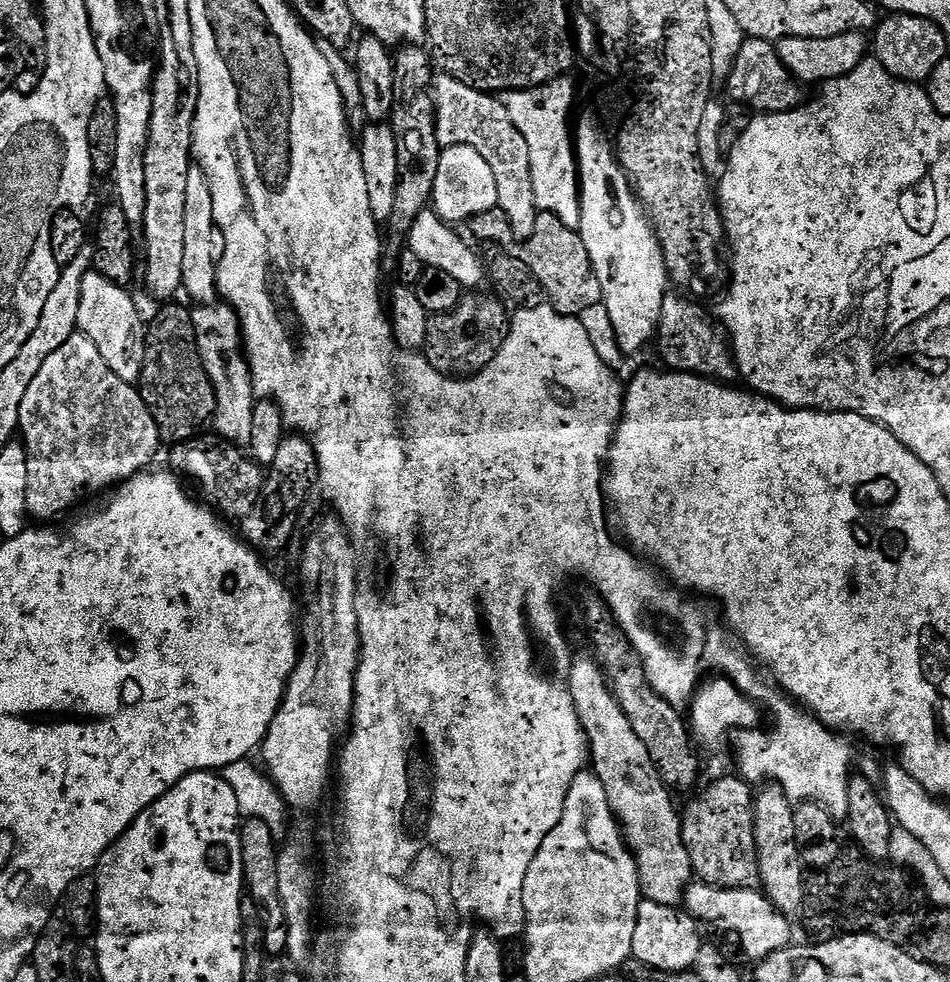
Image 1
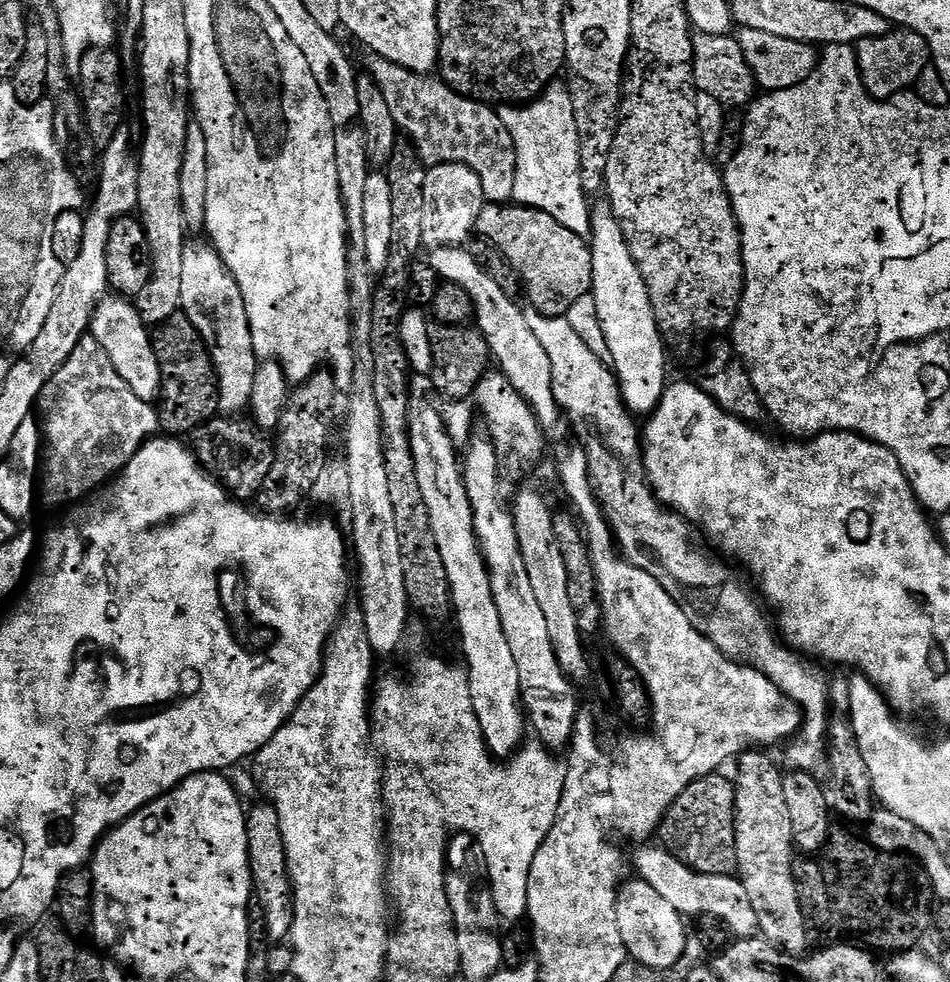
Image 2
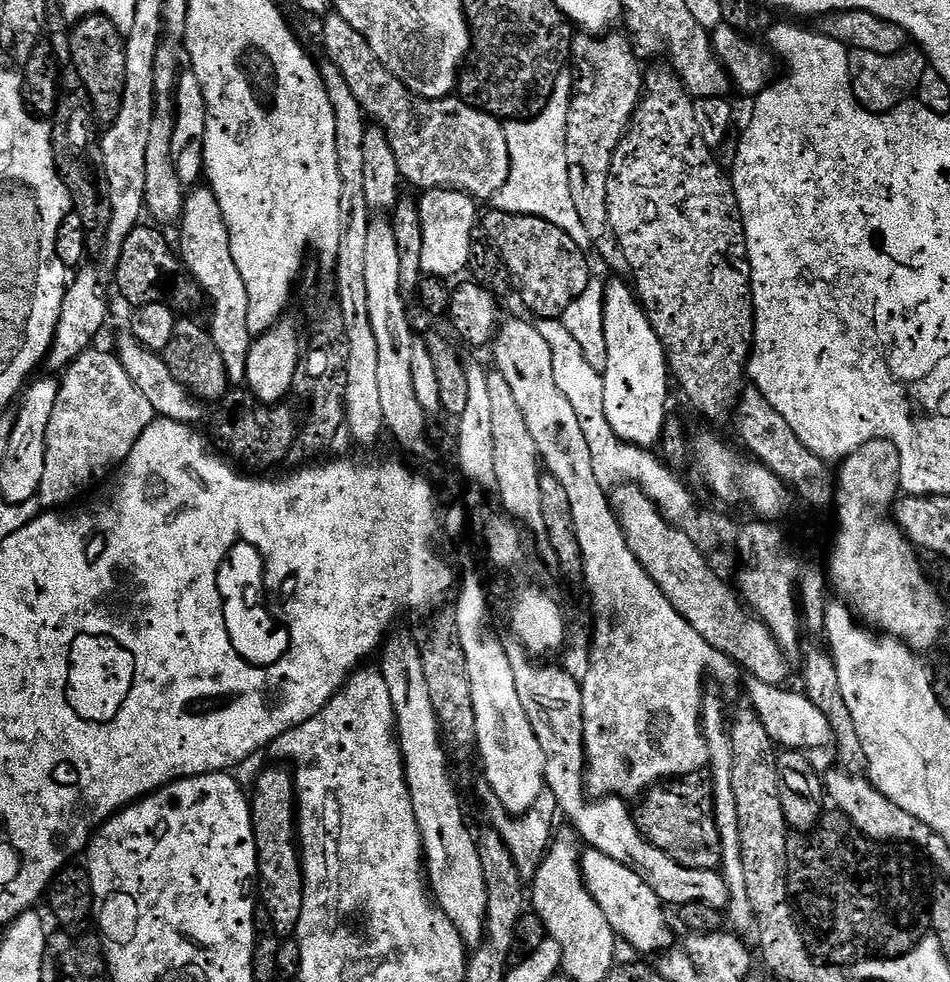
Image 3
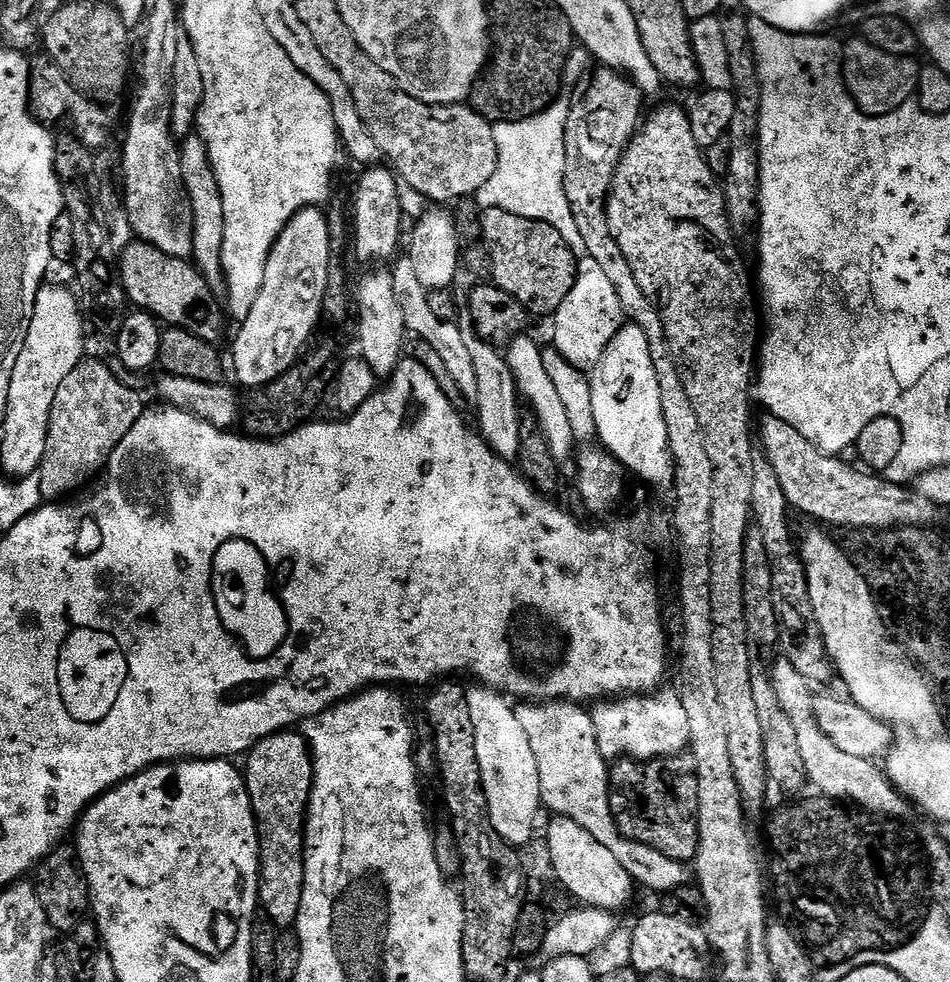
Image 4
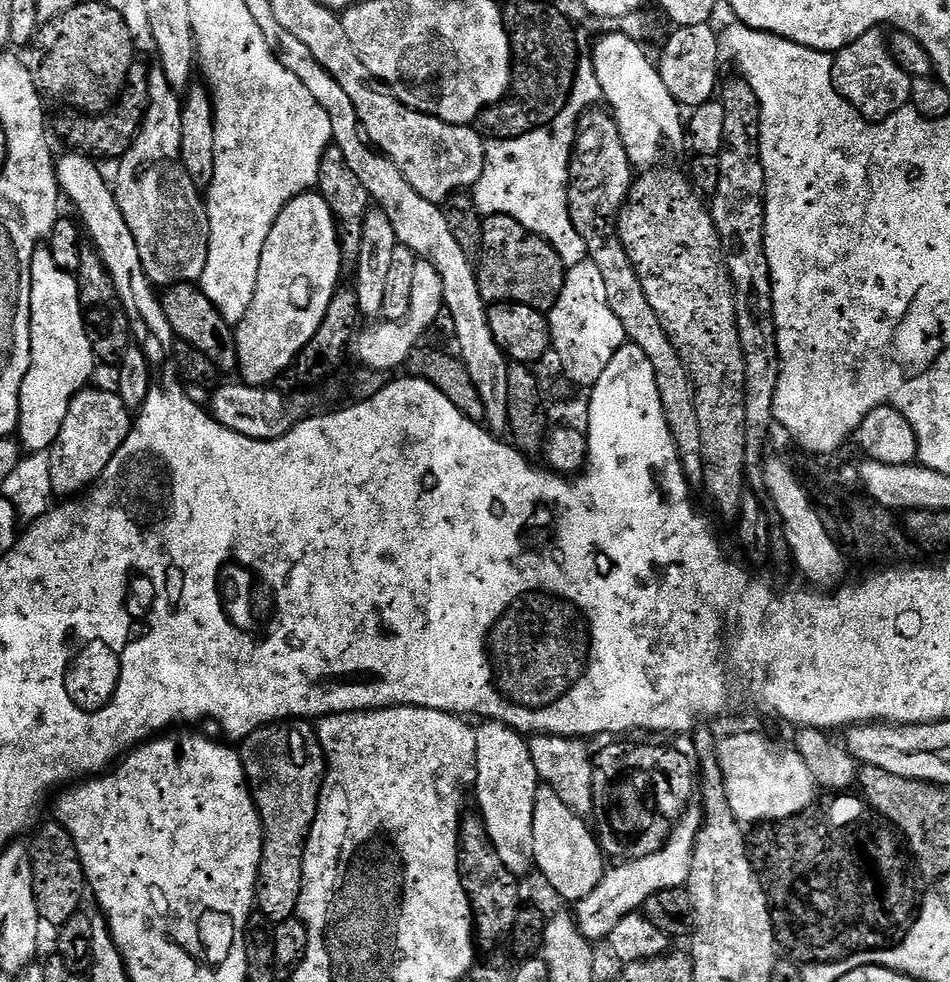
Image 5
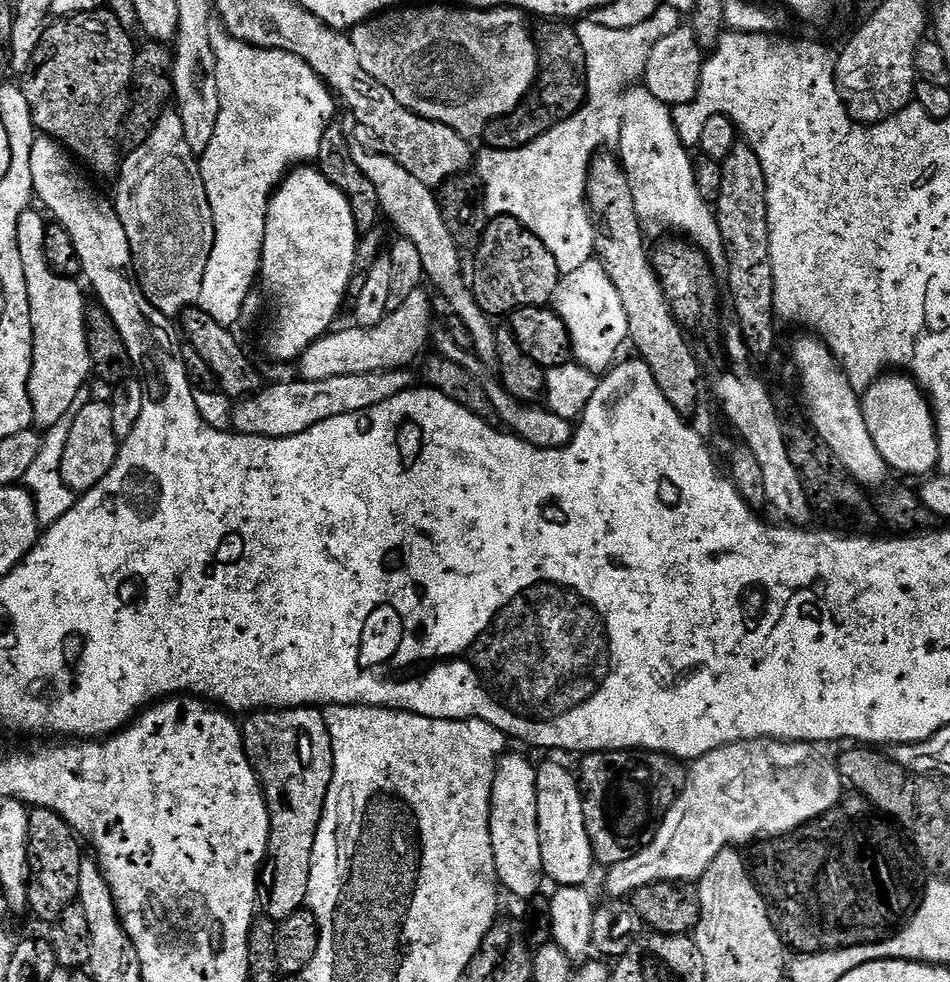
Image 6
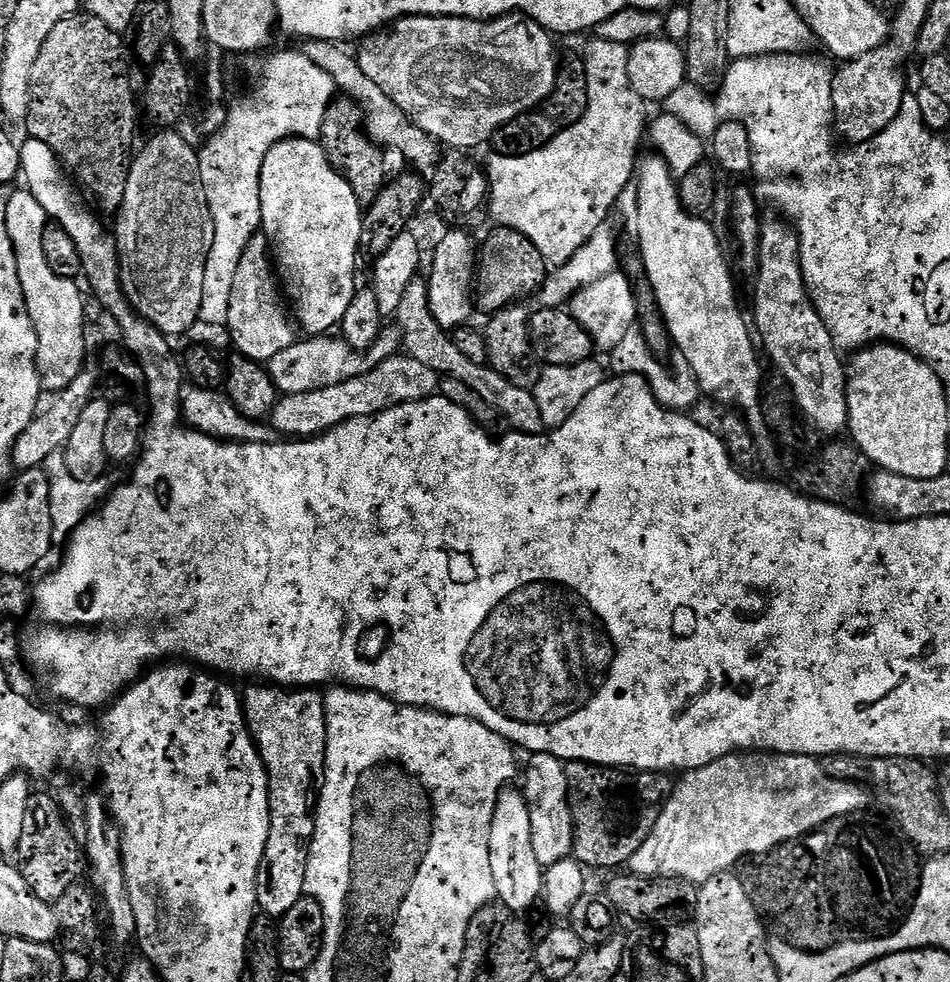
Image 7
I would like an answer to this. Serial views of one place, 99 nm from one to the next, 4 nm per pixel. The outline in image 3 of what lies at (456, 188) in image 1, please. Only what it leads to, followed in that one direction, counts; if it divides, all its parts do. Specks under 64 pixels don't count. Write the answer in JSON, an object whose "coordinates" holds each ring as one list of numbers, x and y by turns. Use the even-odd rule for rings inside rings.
{"coordinates":[[433,188,419,197,420,226,422,230,421,273,429,277,456,276,474,256,472,231,478,228,477,201,468,193,454,188]]}

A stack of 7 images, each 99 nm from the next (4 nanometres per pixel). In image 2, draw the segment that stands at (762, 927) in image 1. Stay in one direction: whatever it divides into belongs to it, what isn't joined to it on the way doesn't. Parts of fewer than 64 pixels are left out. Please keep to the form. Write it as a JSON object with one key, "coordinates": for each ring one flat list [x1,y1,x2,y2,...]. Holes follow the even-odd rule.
{"coordinates":[[640,846,636,852,636,868,639,879,646,881,674,910,678,910,685,918,699,918,701,916,713,916,718,918,736,938,752,938,759,933,760,923,758,914,754,914,754,906,746,895,746,886,735,875,715,876,714,874,702,874,695,872,688,865,683,864,678,858,674,858,669,849,663,846]]}

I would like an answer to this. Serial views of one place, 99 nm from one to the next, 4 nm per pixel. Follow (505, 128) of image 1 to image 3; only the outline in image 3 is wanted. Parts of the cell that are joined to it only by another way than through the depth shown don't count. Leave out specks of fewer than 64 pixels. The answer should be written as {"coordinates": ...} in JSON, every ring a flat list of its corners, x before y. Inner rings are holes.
{"coordinates":[[328,14,323,17,324,29,320,32,320,40,324,43,324,52,327,63,335,64,342,74,346,86,354,98,358,100,361,110,369,121,375,122,390,142,390,150,394,150,394,158,398,162,401,181,413,184,419,190,433,188,454,188,468,193,469,196,480,202,491,201,492,197,506,186,506,178,510,174,510,150,506,146,504,125,495,116,480,112,470,107,459,98,447,100,422,100,412,95,405,88,404,83,384,69,370,46,354,26,350,26,341,16]]}

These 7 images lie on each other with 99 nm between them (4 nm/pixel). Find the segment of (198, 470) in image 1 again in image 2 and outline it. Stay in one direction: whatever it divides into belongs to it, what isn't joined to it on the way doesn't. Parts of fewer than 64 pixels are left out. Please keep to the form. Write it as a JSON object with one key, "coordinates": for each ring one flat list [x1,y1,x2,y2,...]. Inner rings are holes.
{"coordinates":[[217,418,197,428,191,433,191,451,196,461,209,476,219,480,229,496,241,501,252,502,262,490,262,482,266,482,266,474,270,474,270,466,276,461,276,449,267,435,261,434,251,423,240,418]]}

